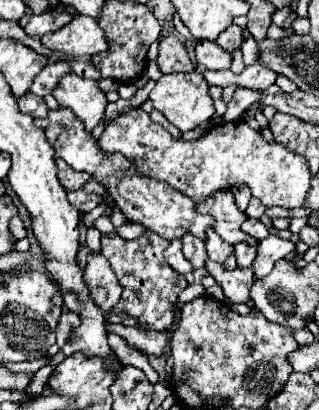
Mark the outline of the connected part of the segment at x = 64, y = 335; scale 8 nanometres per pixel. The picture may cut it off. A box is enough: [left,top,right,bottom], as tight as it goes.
[56,312,78,348]

